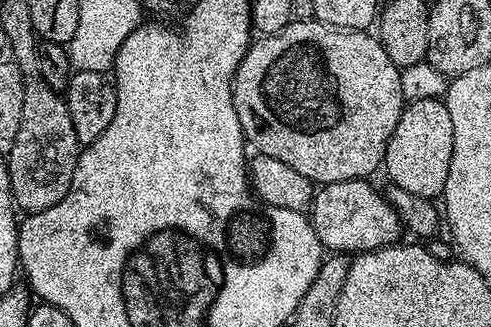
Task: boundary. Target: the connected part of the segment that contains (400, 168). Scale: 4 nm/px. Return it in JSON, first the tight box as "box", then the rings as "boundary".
{"box":[383,99,453,199],"boundary":[[[439,99],[410,102],[404,108],[383,156],[383,165],[388,175],[391,176],[390,184],[404,188],[413,195],[430,199],[438,198],[445,187],[445,179],[449,179],[449,159],[453,159],[453,119],[449,117],[446,104]]]}

